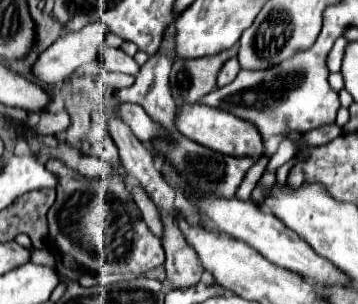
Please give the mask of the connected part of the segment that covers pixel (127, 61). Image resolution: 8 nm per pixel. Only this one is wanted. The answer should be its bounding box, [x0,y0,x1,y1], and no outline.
[100,47,138,75]

